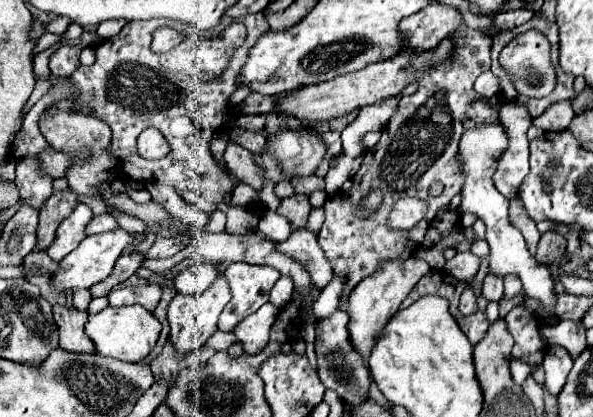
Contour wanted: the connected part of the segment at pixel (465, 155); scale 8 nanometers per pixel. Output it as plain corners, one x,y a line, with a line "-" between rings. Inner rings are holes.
485,122
485,124
477,124
473,128
467,128
459,140
459,166
461,166
461,174
465,178
463,188
461,188
461,204
455,210
457,216
471,212
477,218
481,218
485,222
487,228
487,242
491,248
491,262
489,262
489,270
497,276
507,276
507,274
515,274
519,276
519,280
523,282
523,292
537,300
539,306
547,312
543,322
549,326
555,326
559,322
559,318
553,314
555,310
555,280
551,276
549,266
539,264
533,254
529,252
523,234
509,222
507,218
507,208
509,208
509,200
495,188
493,184
493,174
497,172
499,160
505,154
509,146
509,138
507,132
503,128
503,124
497,122

